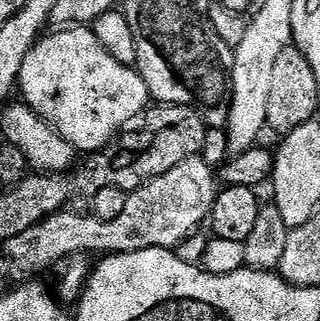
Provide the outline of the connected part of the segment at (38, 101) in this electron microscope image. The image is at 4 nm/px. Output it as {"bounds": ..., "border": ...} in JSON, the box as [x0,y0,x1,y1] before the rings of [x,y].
{"bounds":[17,27,152,155],"border":[[[63,27],[60,29],[63,29],[60,33],[51,33],[48,37],[40,36],[38,40],[32,44],[31,48],[28,49],[27,54],[23,56],[22,65],[19,66],[17,89],[20,94],[23,92],[22,100],[29,106],[29,108],[35,112],[42,121],[50,123],[61,135],[61,139],[68,141],[80,154],[90,155],[92,153],[99,152],[104,145],[107,145],[114,139],[115,134],[118,133],[123,126],[128,125],[129,122],[137,116],[137,114],[148,108],[149,102],[152,100],[152,96],[151,92],[147,90],[145,79],[141,74],[139,74],[138,68],[117,63],[117,59],[113,59],[113,55],[109,55],[109,51],[105,51],[105,47],[101,42],[99,42],[97,35],[90,28]]]}

